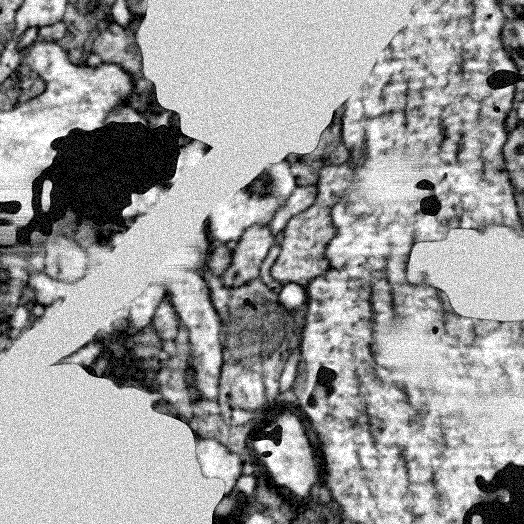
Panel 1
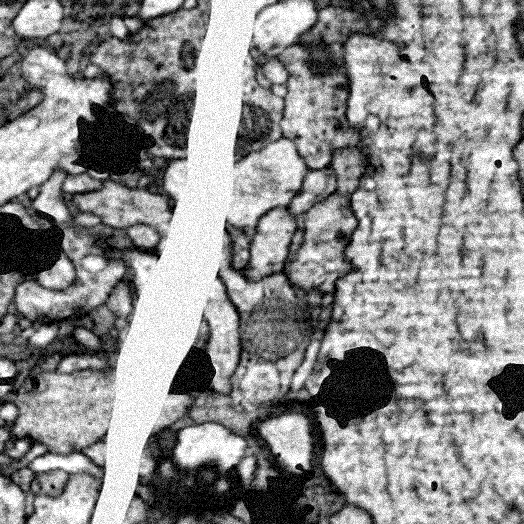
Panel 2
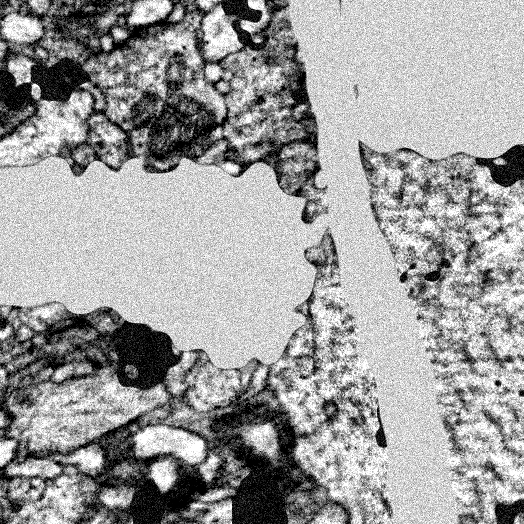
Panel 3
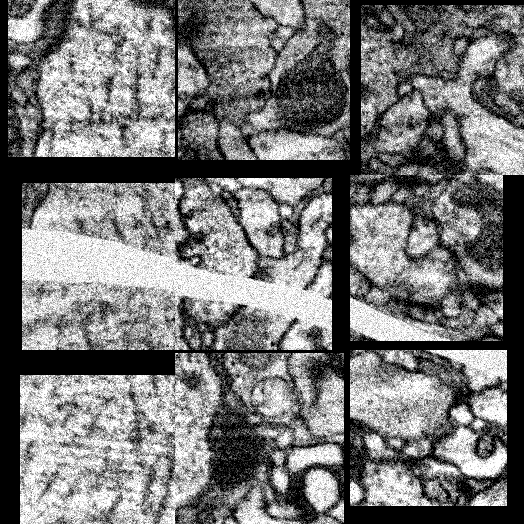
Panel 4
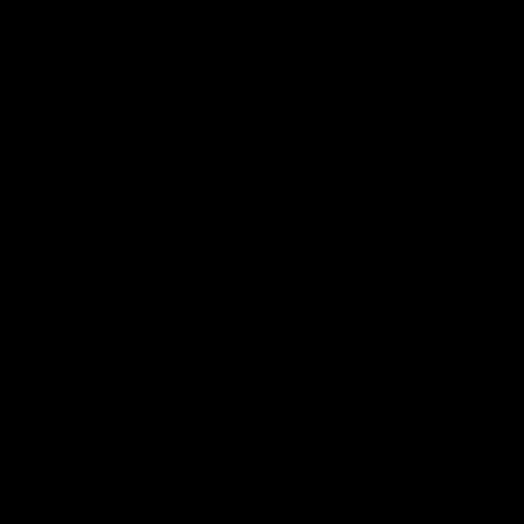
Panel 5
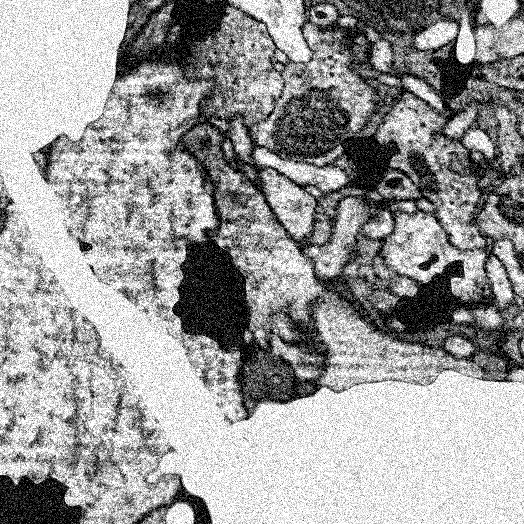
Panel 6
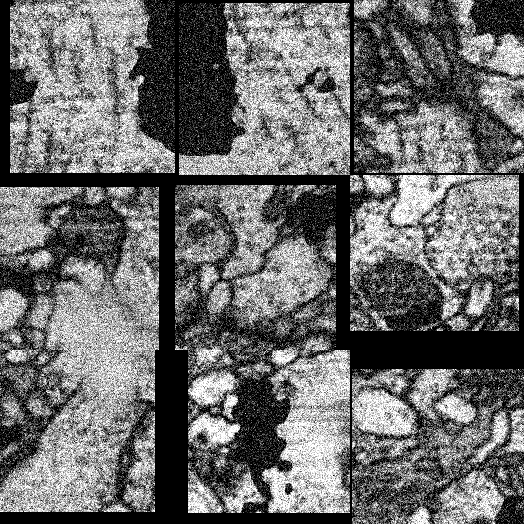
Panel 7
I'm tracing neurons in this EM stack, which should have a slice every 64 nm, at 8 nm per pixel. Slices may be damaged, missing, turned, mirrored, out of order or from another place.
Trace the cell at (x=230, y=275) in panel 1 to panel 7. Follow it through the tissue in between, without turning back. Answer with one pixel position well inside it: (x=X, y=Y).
(x=59, y=378)

